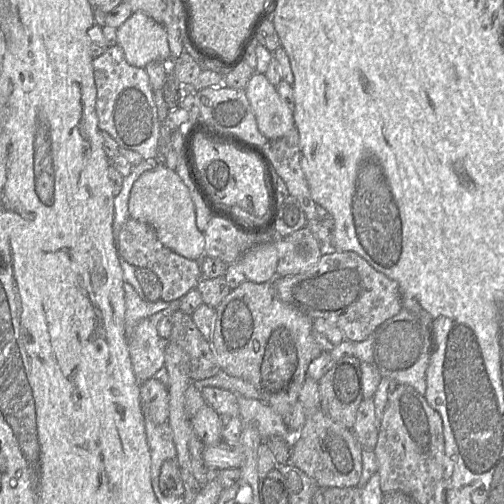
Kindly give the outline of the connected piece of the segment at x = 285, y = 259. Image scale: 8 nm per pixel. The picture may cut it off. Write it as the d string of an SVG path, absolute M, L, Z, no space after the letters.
M303 227L292 234L277 238L280 259L277 277L293 276L310 269L324 254L318 239Z

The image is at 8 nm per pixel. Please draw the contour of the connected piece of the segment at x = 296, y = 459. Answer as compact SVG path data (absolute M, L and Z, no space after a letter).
M321 409L306 418L305 424L297 436L297 441L291 447L290 462L293 466L314 479L321 488L356 487L362 475L362 447L353 432L333 421Z

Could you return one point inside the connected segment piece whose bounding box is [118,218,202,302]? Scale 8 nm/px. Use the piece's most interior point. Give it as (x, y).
(138, 244)

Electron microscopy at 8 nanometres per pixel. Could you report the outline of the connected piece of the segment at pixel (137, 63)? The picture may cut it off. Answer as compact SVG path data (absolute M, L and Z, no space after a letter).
M134 12L121 26L116 28L117 45L123 52L126 61L135 67L145 68L153 61L169 61L171 53L166 29L144 12Z

